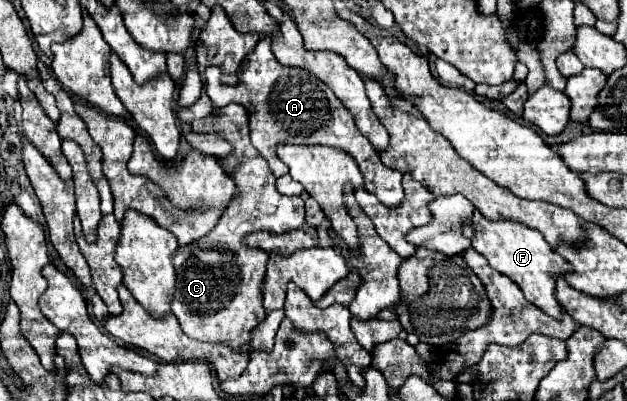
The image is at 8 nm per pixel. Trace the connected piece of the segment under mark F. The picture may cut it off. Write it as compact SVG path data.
M478 210L472 212L470 226L474 230L474 236L470 238L472 248L482 254L494 270L514 280L528 302L532 302L552 318L562 318L560 304L554 296L554 280L556 276L564 276L572 268L560 254L552 250L552 246L542 238L542 234L538 234L538 230L522 226L520 222L490 222Z

